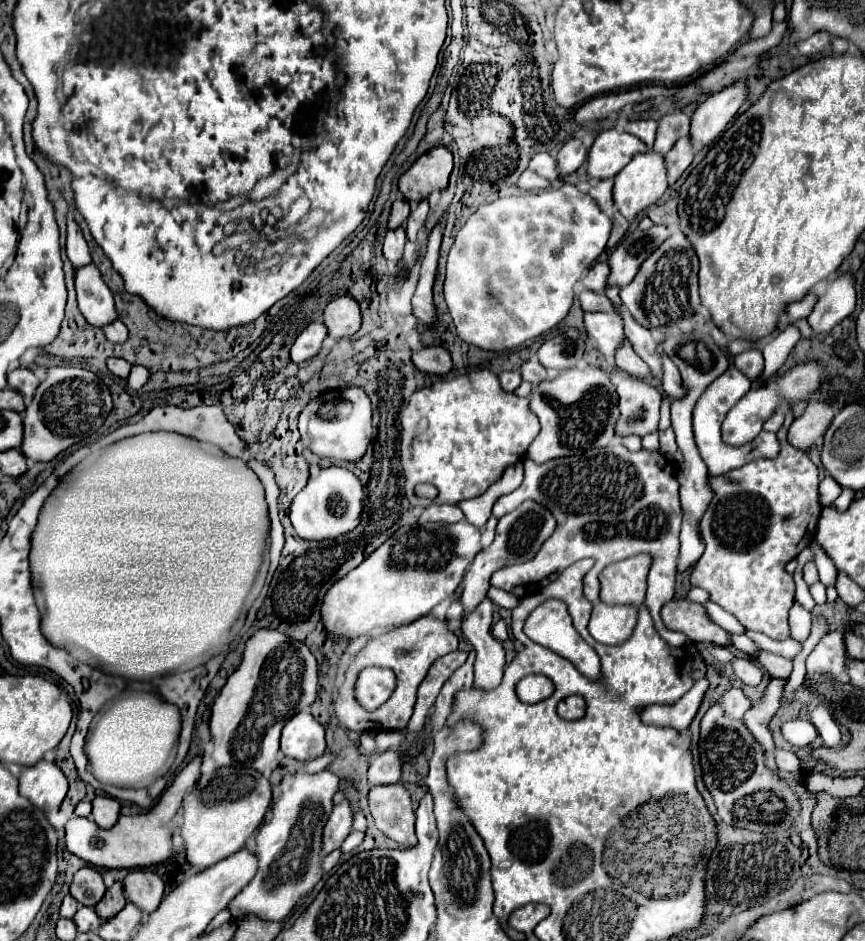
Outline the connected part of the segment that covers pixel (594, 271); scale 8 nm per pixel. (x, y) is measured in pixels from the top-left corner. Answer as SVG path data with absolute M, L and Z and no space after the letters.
M593 263L585 277L581 279L583 287L589 289L589 291L597 291L597 293L603 293L605 285L607 285L607 277L609 277L609 265L607 263Z

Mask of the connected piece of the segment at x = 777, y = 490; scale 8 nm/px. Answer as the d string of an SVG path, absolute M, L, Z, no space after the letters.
M791 443L781 445L777 459L755 459L745 467L711 477L711 487L717 495L701 519L701 537L707 549L693 567L691 585L707 589L711 601L735 615L749 631L759 631L771 639L789 637L789 609L795 601L795 583L793 575L785 571L785 565L815 539L815 527L821 513L817 485L817 467L805 451L797 451Z

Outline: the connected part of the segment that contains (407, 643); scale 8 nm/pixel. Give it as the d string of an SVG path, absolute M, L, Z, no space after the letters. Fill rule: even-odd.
M425 615L425 617L417 619L415 623L409 623L405 627L395 627L391 631L385 631L385 633L369 639L367 645L355 655L353 663L345 671L345 683L343 683L339 697L335 701L337 719L351 731L363 731L367 727L381 727L381 729L389 729L389 731L405 729L411 715L413 715L415 695L417 695L417 687L419 687L421 679L425 679L429 667L439 657L443 657L451 651L457 651L458 647L457 635L449 629L449 621L439 619L435 615ZM363 667L389 667L397 673L395 693L391 695L391 699L383 707L379 707L375 711L363 709L355 699L355 681L357 681L357 675Z

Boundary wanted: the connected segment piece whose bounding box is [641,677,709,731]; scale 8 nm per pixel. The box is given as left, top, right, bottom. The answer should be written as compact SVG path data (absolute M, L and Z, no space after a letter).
M699 679L691 691L687 691L675 705L649 705L641 711L641 721L649 725L659 727L675 727L677 731L685 731L693 717L697 715L697 709L701 707L703 695L709 689L709 679Z

